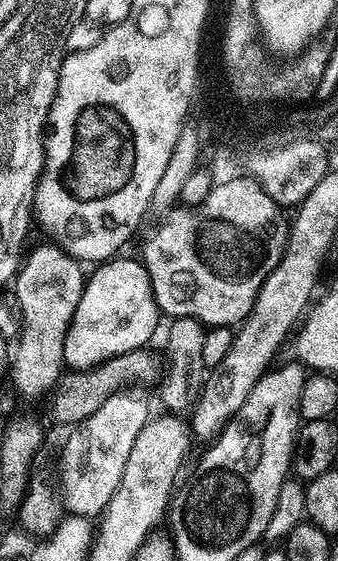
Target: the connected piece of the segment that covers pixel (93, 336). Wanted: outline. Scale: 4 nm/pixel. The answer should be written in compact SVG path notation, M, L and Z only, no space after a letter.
M117 255L103 263L97 264L96 269L87 274L82 291L82 299L78 299L78 309L66 331L64 344L64 363L69 370L89 369L106 359L114 359L123 353L135 349L143 349L149 343L156 324L162 321L162 314L152 298L152 288L148 279L148 272L139 260L131 261L125 255Z

